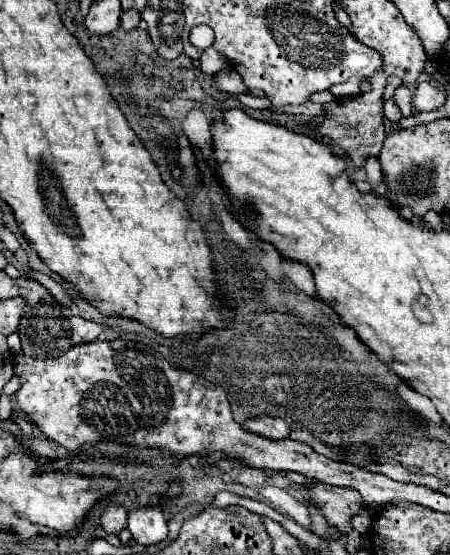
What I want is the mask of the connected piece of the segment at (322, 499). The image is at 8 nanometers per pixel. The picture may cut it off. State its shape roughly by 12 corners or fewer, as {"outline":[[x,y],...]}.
{"outline":[[307,478],[299,492],[341,534],[363,510],[357,490]]}

